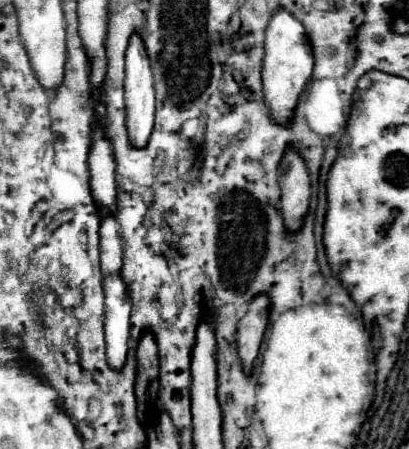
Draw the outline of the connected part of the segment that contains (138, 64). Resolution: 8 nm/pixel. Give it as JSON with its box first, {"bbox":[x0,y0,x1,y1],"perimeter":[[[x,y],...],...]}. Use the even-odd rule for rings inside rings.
{"bbox":[125,34,155,148],"perimeter":[[[137,34],[131,38],[125,56],[125,108],[127,108],[129,142],[135,148],[145,148],[151,138],[153,122],[155,122],[155,92],[153,92],[153,74],[149,68],[147,50]]]}

